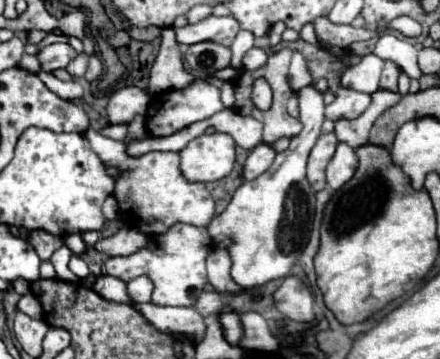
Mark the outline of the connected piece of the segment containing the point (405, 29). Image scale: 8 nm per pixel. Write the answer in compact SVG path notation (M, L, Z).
M409 16L397 18L397 20L391 24L391 28L403 32L405 36L419 36L419 34L421 34L421 26L417 24L417 20L413 20L413 18L409 18Z

